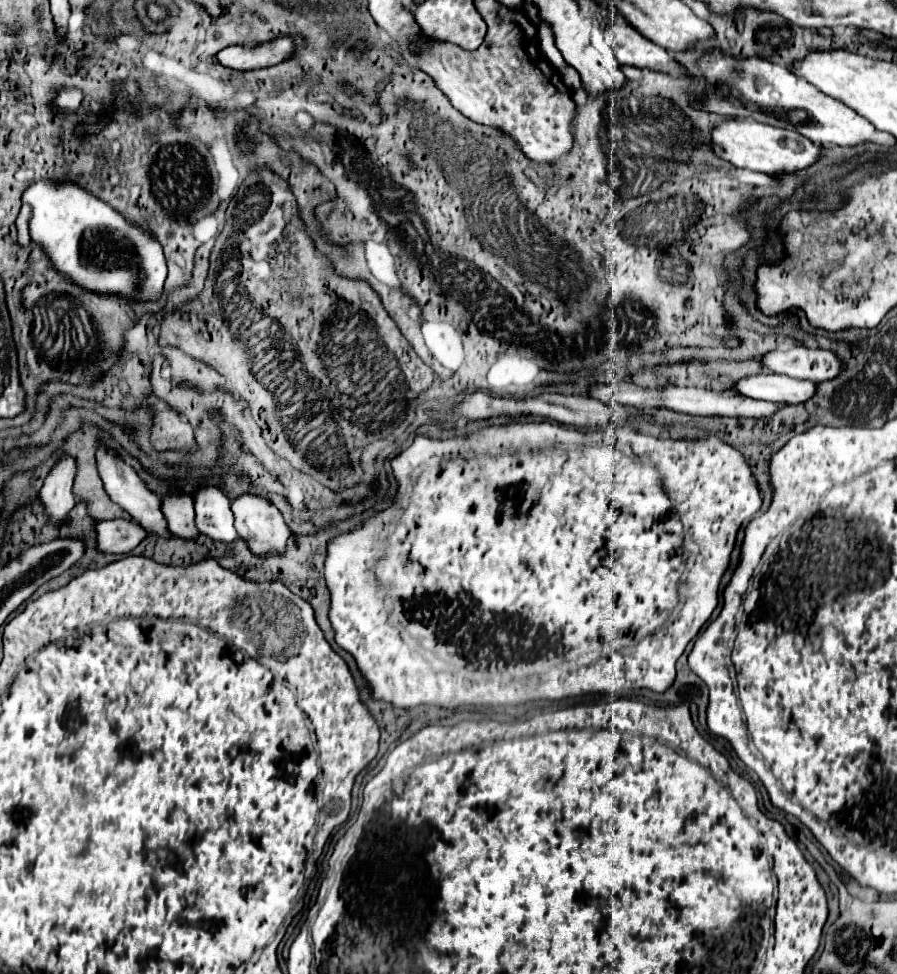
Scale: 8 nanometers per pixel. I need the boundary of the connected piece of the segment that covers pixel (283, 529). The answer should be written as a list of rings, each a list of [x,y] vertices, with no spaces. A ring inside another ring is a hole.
[[[240,496],[232,502],[232,512],[234,512],[234,526],[238,528],[238,534],[246,540],[246,546],[254,556],[260,558],[270,558],[270,556],[284,556],[288,538],[292,536],[292,530],[286,526],[282,514],[278,512],[276,506],[272,506],[266,498],[262,496]]]

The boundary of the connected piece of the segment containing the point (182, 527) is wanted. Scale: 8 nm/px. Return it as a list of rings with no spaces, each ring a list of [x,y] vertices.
[[[168,496],[162,502],[162,510],[164,510],[166,520],[170,522],[170,532],[174,532],[176,536],[182,536],[186,540],[200,536],[200,530],[196,528],[196,514],[194,514],[192,498]]]

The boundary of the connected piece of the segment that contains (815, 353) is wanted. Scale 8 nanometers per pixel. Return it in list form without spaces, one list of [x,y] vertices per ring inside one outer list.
[[[804,346],[772,350],[764,356],[764,362],[774,374],[806,378],[816,384],[834,380],[846,368],[842,358],[832,350],[808,350]]]

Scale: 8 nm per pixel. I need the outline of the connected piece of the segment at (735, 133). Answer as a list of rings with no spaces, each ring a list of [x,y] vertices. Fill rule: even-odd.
[[[734,120],[734,122],[720,124],[712,132],[712,142],[718,156],[724,158],[726,162],[732,162],[738,168],[756,170],[770,176],[796,174],[800,170],[806,170],[818,164],[818,160],[824,158],[824,148],[820,144],[814,144],[806,136],[792,130],[750,122],[750,120]]]

